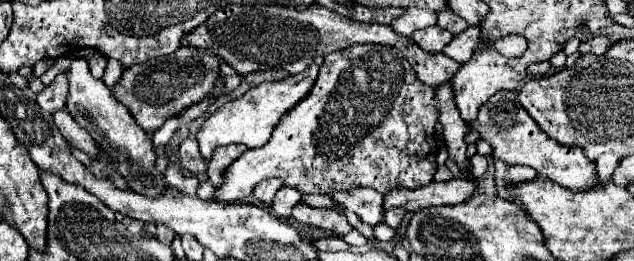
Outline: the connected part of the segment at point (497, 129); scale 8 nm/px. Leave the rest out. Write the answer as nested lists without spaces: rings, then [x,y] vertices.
[[[501,91],[495,99],[491,99],[483,109],[477,121],[473,121],[471,129],[477,129],[493,149],[493,159],[499,159],[507,165],[527,165],[533,167],[539,175],[557,181],[561,187],[567,187],[571,191],[587,191],[597,185],[603,185],[595,163],[587,159],[585,151],[581,147],[569,147],[559,145],[551,137],[547,137],[541,127],[525,113],[525,109],[517,101],[515,91]]]

